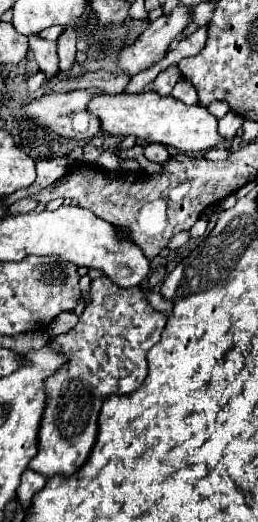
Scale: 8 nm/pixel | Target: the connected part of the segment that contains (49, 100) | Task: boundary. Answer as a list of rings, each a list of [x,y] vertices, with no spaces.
[[[74,90],[66,94],[46,94],[34,102],[22,106],[24,118],[32,118],[42,126],[48,126],[58,136],[76,140],[90,140],[98,134],[100,122],[86,112],[86,104],[100,90]]]

